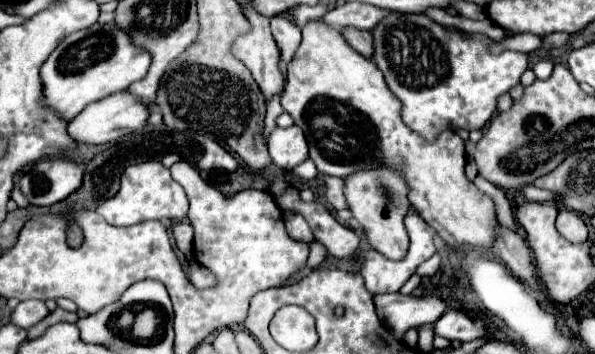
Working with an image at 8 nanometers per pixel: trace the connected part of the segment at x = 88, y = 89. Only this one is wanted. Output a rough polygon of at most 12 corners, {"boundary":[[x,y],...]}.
{"boundary":[[114,22],[64,38],[42,64],[42,104],[70,122],[148,72]]}

